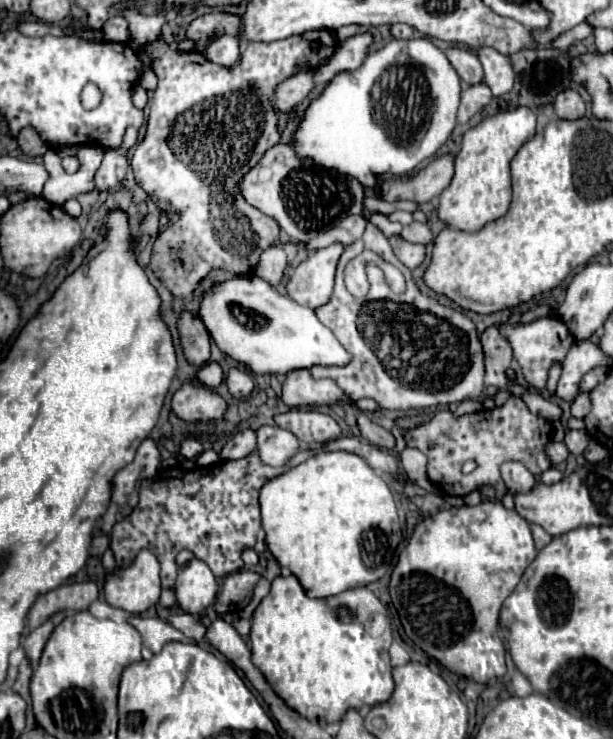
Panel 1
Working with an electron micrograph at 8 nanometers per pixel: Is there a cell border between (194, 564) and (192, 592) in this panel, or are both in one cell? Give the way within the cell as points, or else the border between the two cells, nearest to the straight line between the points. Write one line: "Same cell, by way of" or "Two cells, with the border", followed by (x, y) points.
Same cell, by way of (194, 590)

